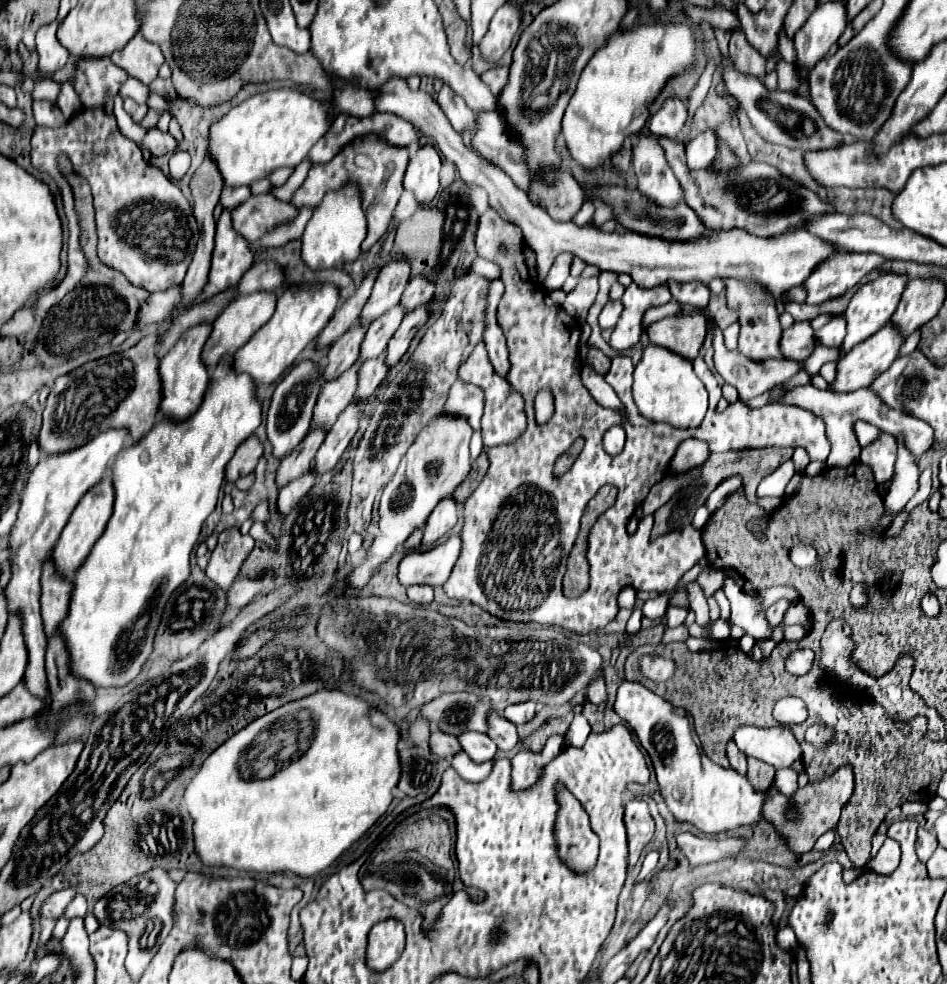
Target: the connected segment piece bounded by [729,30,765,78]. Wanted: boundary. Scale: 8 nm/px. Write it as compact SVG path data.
M741 30L731 32L729 54L735 60L739 70L749 72L749 74L759 76L759 78L761 78L761 72L765 72L765 56L747 42L747 38L743 36Z

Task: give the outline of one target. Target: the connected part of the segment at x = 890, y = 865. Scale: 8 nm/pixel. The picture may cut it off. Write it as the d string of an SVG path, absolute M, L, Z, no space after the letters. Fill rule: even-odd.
M887 838L879 848L877 856L867 862L867 868L879 874L891 874L899 866L899 858L901 858L899 842L893 838Z

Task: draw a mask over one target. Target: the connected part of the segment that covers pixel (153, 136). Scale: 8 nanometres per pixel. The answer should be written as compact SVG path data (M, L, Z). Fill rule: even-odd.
M151 128L147 132L147 136L141 142L143 148L147 148L153 156L163 156L163 154L171 154L177 150L179 142L169 134L169 132L161 132L157 128Z

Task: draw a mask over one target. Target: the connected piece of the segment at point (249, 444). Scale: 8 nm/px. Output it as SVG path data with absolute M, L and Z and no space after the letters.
M249 436L237 448L235 456L229 460L227 470L225 470L225 480L235 482L237 478L247 476L249 472L253 472L255 466L257 466L257 460L261 458L261 454L263 454L263 444L255 436Z

